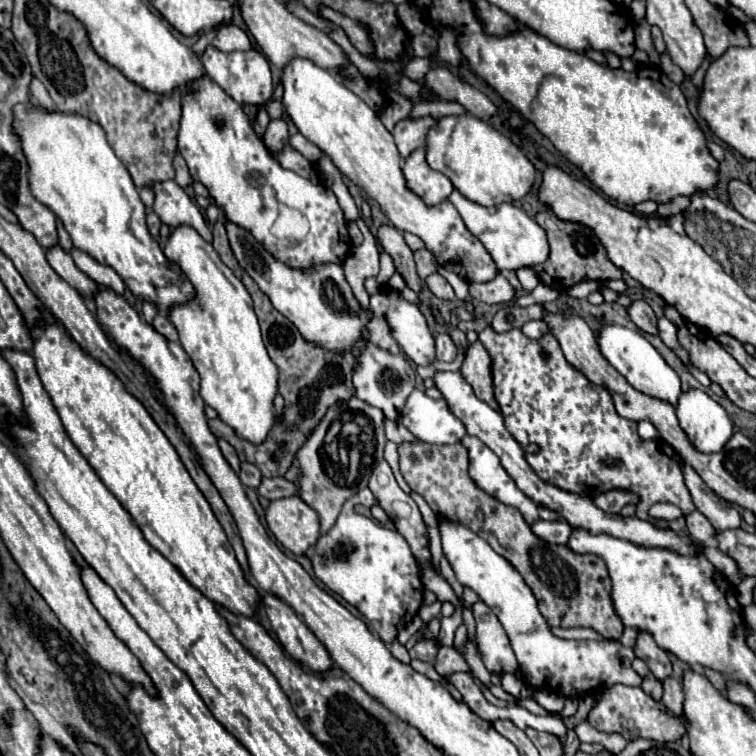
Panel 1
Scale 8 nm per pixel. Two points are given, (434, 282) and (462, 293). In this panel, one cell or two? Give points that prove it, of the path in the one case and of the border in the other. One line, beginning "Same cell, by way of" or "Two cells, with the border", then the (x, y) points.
Two cells, with the border (438, 271), (452, 285), (452, 288), (456, 293), (458, 302)

